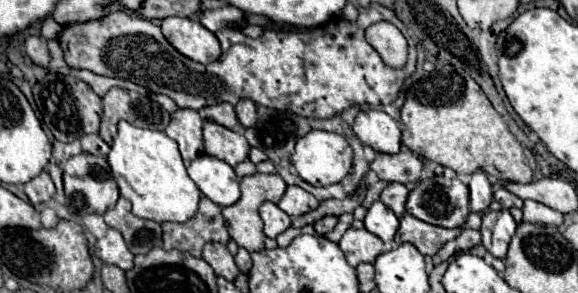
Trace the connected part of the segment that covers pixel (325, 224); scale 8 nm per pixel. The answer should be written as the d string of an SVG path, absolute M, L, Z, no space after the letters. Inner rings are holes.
M331 215L331 217L323 217L323 219L319 219L319 221L317 221L313 227L315 227L315 231L317 231L317 233L327 235L329 231L333 231L333 227L337 225L337 221L339 221L339 219Z

